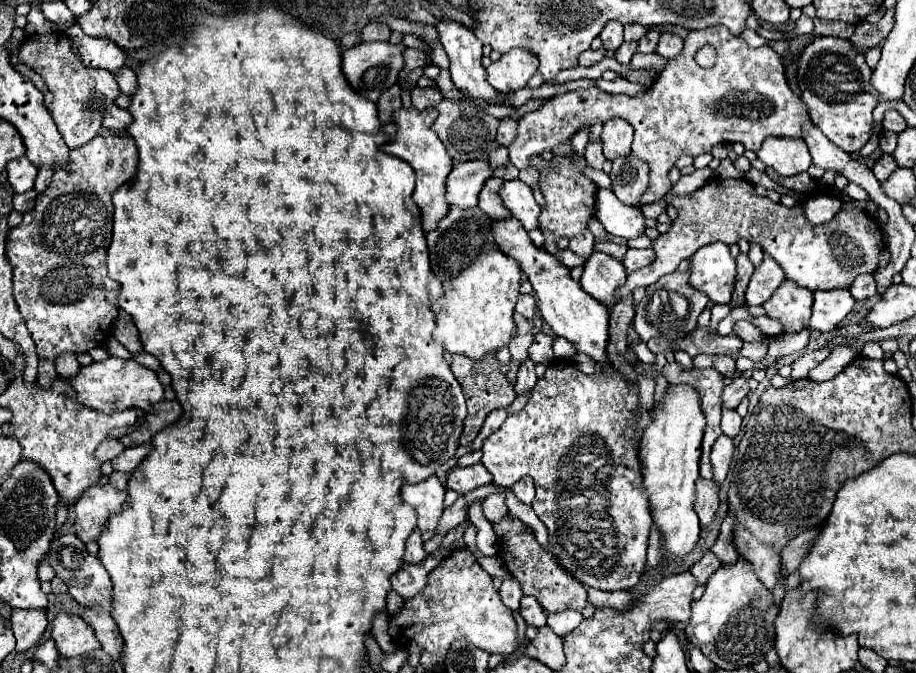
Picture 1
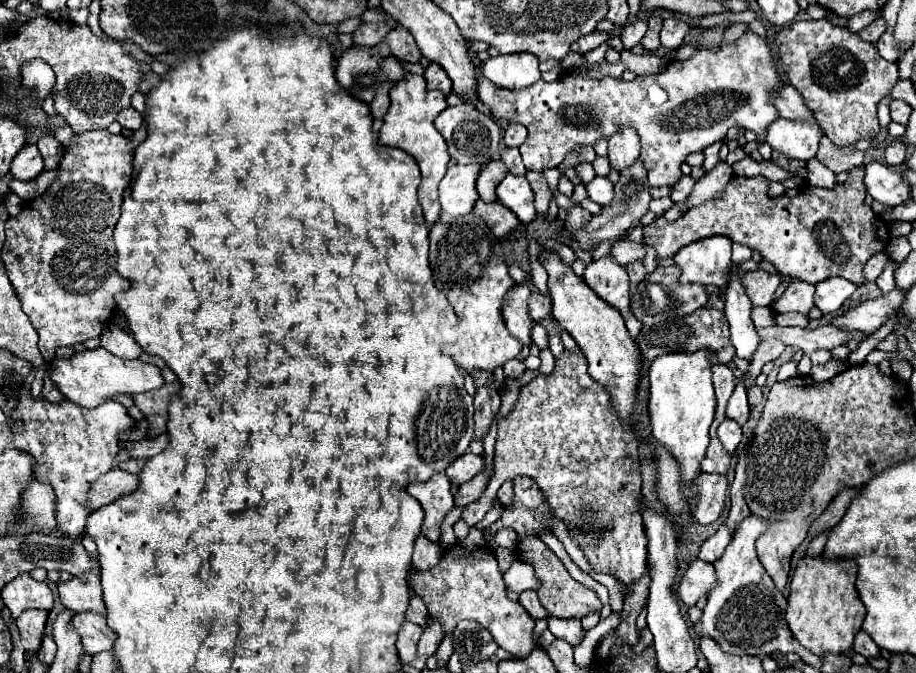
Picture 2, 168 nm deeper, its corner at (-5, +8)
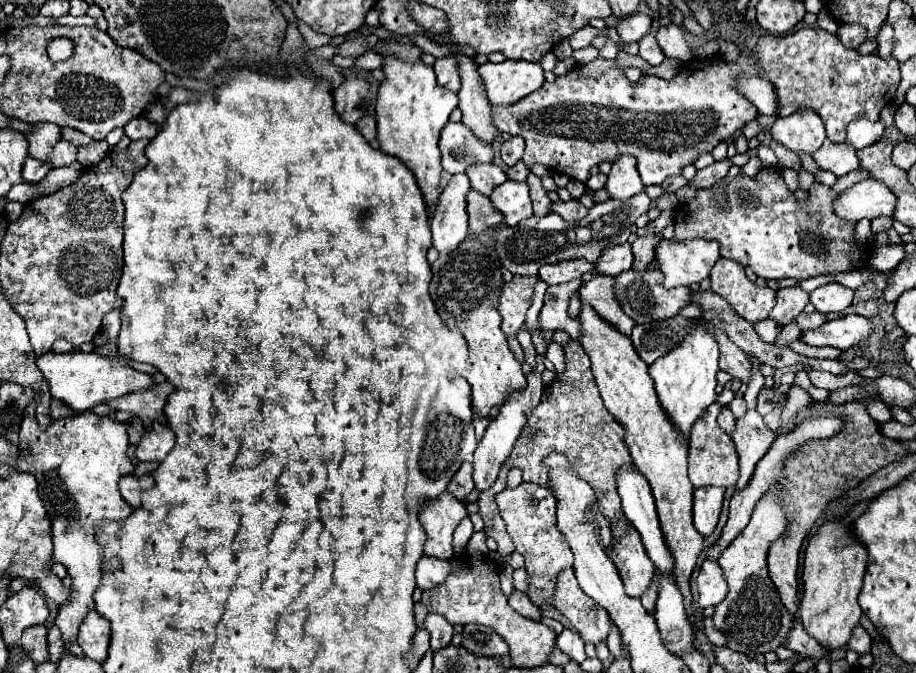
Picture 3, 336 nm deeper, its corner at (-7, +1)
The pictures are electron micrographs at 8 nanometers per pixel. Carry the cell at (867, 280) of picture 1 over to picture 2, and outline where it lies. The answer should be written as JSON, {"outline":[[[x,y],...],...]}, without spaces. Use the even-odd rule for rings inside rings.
{"outline":[[[878,252],[876,256],[872,256],[864,266],[864,282],[874,282],[882,274],[886,260],[888,260],[886,252]]]}

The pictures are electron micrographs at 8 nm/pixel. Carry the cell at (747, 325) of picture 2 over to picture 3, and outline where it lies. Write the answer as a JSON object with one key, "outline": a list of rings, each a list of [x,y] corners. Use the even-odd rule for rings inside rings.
{"outline":[[[750,359],[750,361],[752,361],[752,379],[744,393],[748,411],[742,419],[736,421],[736,427],[730,433],[740,457],[740,479],[738,479],[736,489],[744,489],[748,485],[756,463],[766,455],[772,441],[776,439],[774,433],[764,425],[762,417],[756,413],[756,397],[760,389],[764,387],[764,375],[758,371],[760,363],[756,359]]]}

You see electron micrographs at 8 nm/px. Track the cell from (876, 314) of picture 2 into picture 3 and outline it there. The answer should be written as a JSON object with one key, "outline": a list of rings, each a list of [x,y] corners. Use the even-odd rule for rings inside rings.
{"outline":[[[846,315],[834,321],[826,321],[814,331],[804,331],[802,341],[812,347],[836,347],[846,351],[872,335],[872,323],[860,315]]]}

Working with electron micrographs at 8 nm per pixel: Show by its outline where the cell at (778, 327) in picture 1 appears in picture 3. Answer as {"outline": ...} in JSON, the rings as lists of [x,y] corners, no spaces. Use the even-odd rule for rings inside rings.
{"outline":[[[814,311],[814,313],[802,313],[802,315],[798,315],[798,319],[796,319],[796,323],[800,325],[800,329],[802,331],[808,331],[808,329],[816,329],[818,325],[822,325],[826,321],[826,315],[822,315],[822,313],[818,313],[818,311]]]}

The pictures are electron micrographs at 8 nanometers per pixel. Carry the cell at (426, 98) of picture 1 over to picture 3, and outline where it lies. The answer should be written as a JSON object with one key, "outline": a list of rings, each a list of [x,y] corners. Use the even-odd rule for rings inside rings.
{"outline":[[[448,55],[448,57],[436,59],[434,71],[436,71],[436,79],[438,79],[438,83],[442,87],[446,87],[450,91],[458,91],[460,89],[460,75],[458,75],[456,55]]]}

